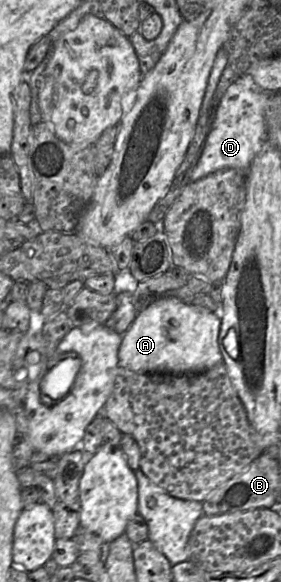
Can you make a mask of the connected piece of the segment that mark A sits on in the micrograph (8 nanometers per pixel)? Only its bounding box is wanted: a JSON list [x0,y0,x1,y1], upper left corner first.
[118,297,223,373]

